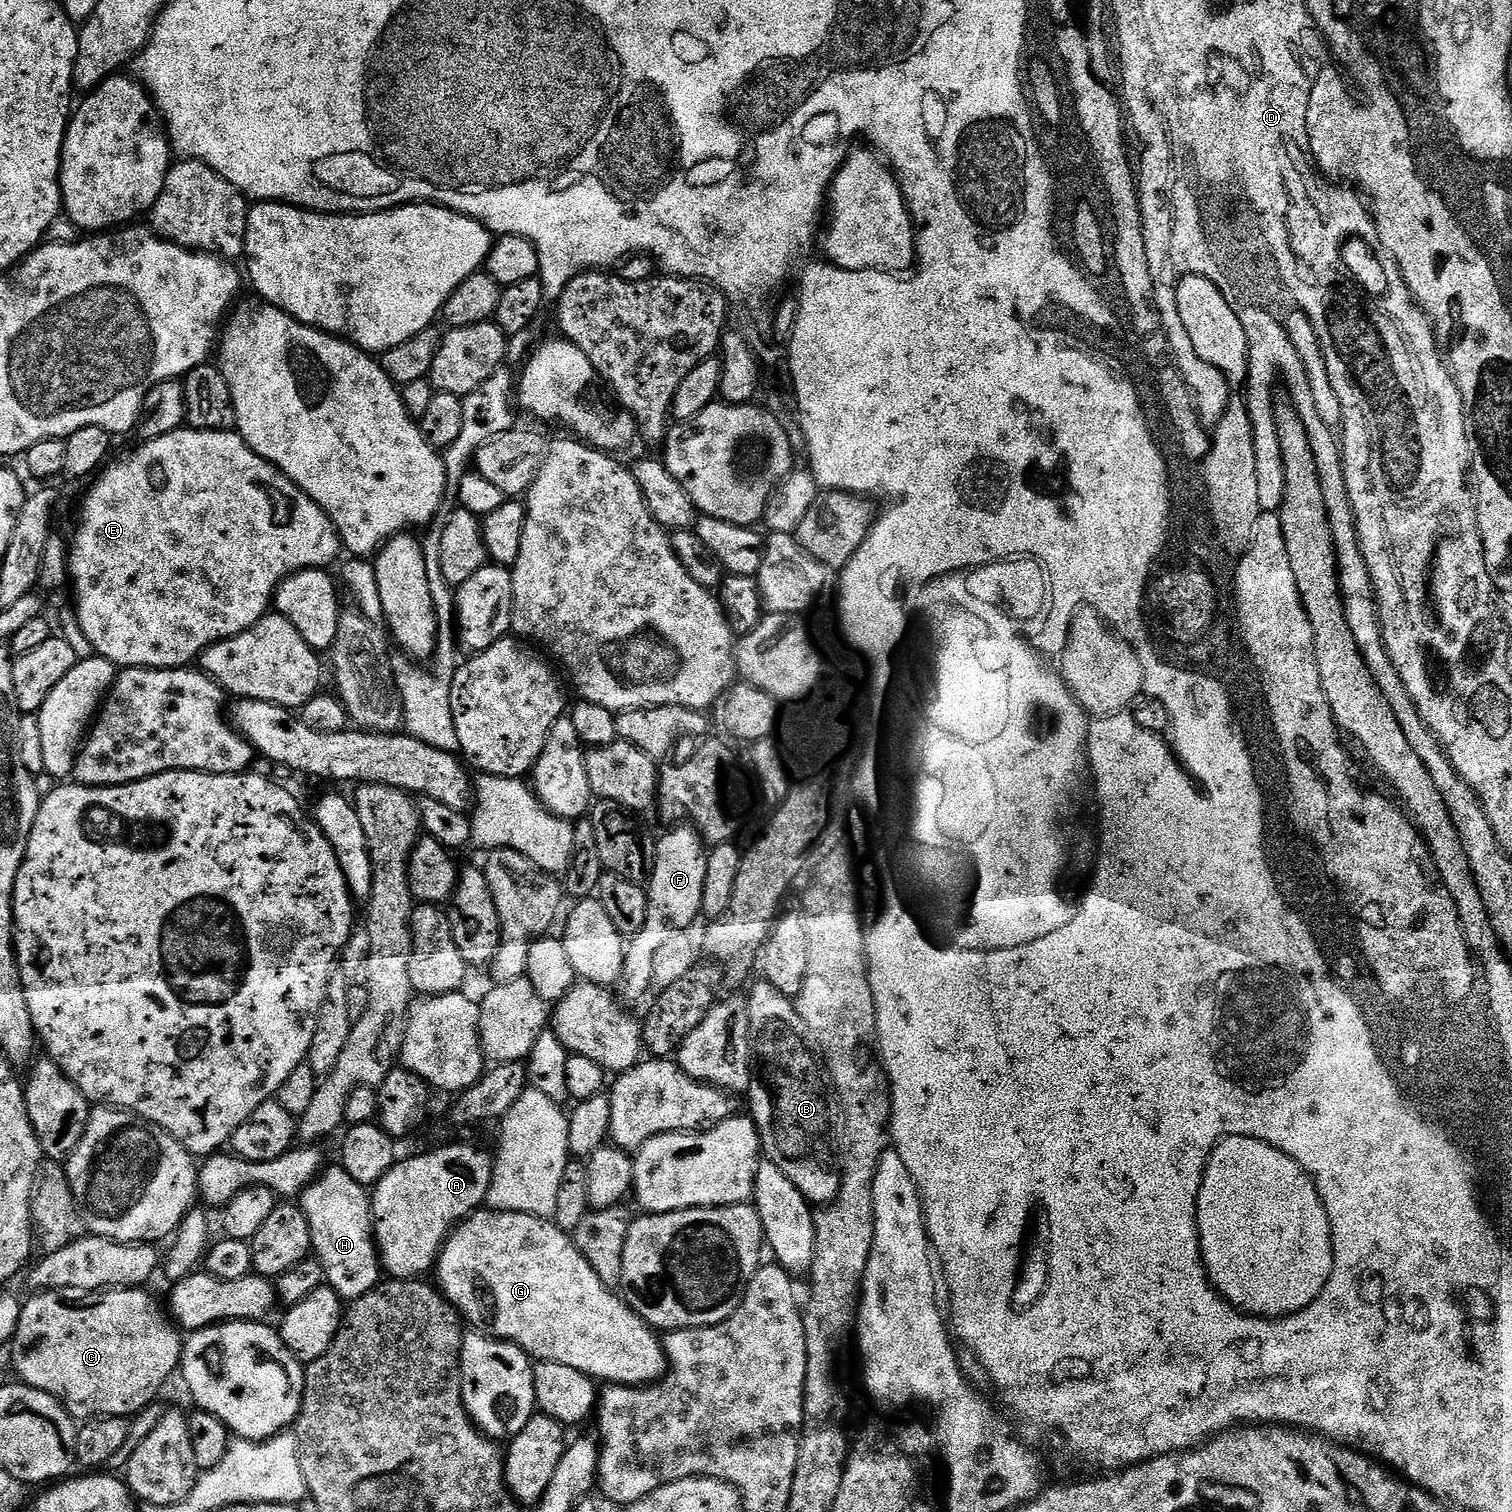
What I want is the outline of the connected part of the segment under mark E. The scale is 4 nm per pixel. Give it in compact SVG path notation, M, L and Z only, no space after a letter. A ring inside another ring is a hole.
M185 426L174 434L162 434L162 438L145 440L139 446L141 448L134 449L129 456L121 460L113 459L91 481L92 489L84 496L80 525L76 533L71 533L68 550L68 575L70 588L76 591L76 620L80 623L80 632L88 639L95 655L105 656L121 669L189 667L199 661L211 644L242 634L263 616L269 615L276 599L276 588L288 576L307 568L327 569L328 563L342 552L340 536L322 506L311 500L297 484L290 482L286 474L266 462L266 458L254 454L239 432L200 432L197 428Z

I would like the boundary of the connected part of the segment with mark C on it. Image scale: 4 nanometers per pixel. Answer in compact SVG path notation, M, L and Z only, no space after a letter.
M143 1287L110 1288L96 1295L86 1294L80 1288L50 1288L32 1294L29 1300L25 1299L20 1305L18 1326L16 1327L16 1333L14 1333L10 1341L12 1364L16 1367L17 1374L20 1375L17 1377L23 1383L30 1385L31 1388L37 1388L53 1396L71 1414L73 1420L77 1422L87 1422L102 1416L123 1416L125 1418L136 1416L137 1413L143 1411L144 1408L151 1405L157 1399L155 1396L163 1390L164 1383L172 1375L174 1377L177 1375L180 1367L180 1356L184 1353L184 1340L182 1339L181 1329L170 1319L165 1305L161 1301L159 1304L150 1293L144 1291L148 1290L145 1290Z

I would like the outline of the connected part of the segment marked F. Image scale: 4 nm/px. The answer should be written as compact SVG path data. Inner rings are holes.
M676 826L664 837L656 840L656 865L652 871L651 880L647 881L648 893L648 921L644 929L634 937L635 943L640 943L636 948L627 953L624 958L624 972L620 976L619 995L623 1003L632 1006L632 1003L650 988L650 964L646 954L652 953L664 937L673 930L684 930L701 915L702 886L706 882L706 862L708 852L700 833L691 826Z

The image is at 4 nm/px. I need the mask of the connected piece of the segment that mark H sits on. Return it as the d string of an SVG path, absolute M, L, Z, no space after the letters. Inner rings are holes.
M328 1166L310 1187L300 1193L298 1203L306 1214L306 1222L310 1222L312 1252L322 1266L327 1287L333 1288L341 1300L351 1302L362 1298L371 1288L381 1283L382 1265L380 1254L376 1250L376 1237L372 1231L372 1198L365 1185L354 1182L354 1178L350 1178L344 1168Z

